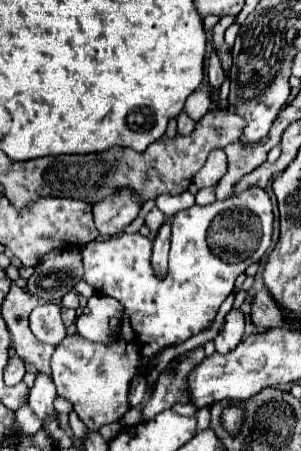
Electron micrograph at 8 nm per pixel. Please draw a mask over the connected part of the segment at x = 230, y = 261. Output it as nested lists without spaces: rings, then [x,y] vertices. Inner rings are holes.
[[[250,187],[234,197],[236,199],[232,199],[232,203],[226,199],[206,207],[194,205],[176,213],[168,275],[164,279],[154,275],[150,265],[152,241],[140,233],[96,239],[82,249],[86,267],[84,281],[100,295],[108,295],[122,305],[122,329],[114,343],[102,345],[78,335],[68,335],[50,359],[58,395],[66,397],[74,405],[80,421],[90,431],[98,431],[102,425],[124,417],[128,411],[128,389],[132,377],[146,375],[150,361],[164,347],[180,345],[188,337],[204,331],[214,321],[222,301],[232,293],[234,279],[244,273],[248,265],[258,263],[268,251],[274,219],[268,193],[260,187]],[[248,197],[252,201],[250,209],[238,203],[248,201]]]

